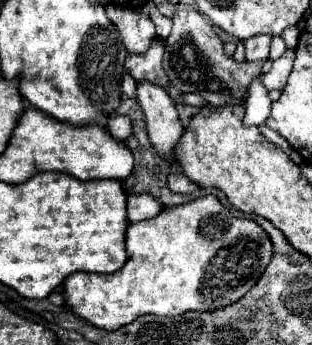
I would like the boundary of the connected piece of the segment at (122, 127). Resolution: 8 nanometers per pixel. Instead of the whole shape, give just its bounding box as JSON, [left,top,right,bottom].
[108,114,132,140]

